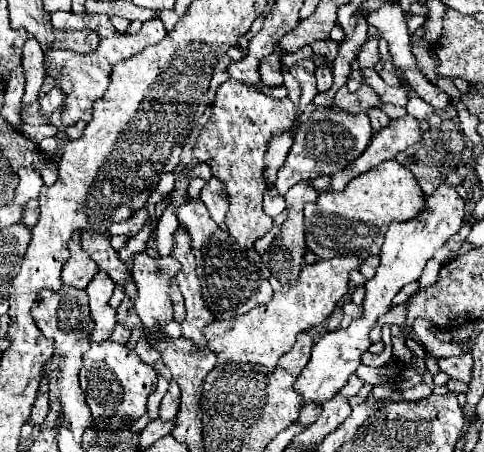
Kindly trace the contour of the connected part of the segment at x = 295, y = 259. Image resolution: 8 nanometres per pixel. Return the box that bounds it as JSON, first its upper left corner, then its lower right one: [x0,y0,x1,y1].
[263,183,317,283]

